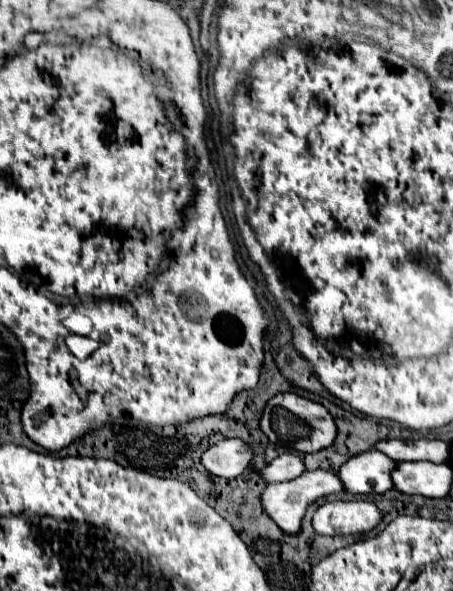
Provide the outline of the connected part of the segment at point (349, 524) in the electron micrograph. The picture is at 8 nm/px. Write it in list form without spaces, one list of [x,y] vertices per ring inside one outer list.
[[[329,501],[321,505],[313,517],[319,535],[359,535],[375,529],[381,511],[371,501]]]

